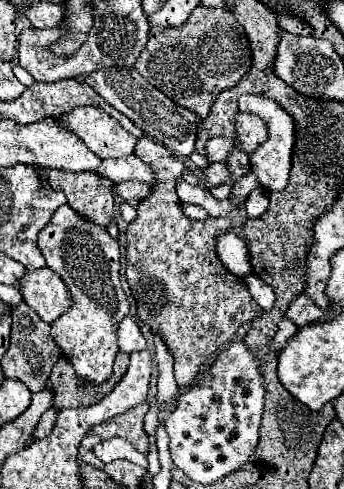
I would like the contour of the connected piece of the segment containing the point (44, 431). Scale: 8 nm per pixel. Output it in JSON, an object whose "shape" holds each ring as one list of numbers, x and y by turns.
{"shape":[[49,408,49,410,41,416,41,420,39,420,37,428,35,428,35,438,37,438,37,440,39,440,39,438,47,438,47,436,53,432,53,428,55,428,55,424,57,424,57,416,59,416,59,410,57,410,57,408]]}

